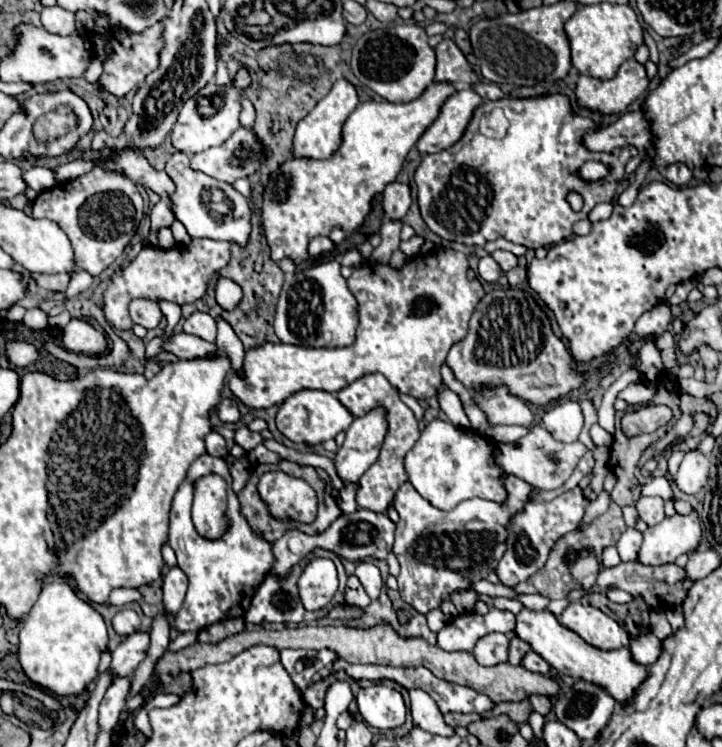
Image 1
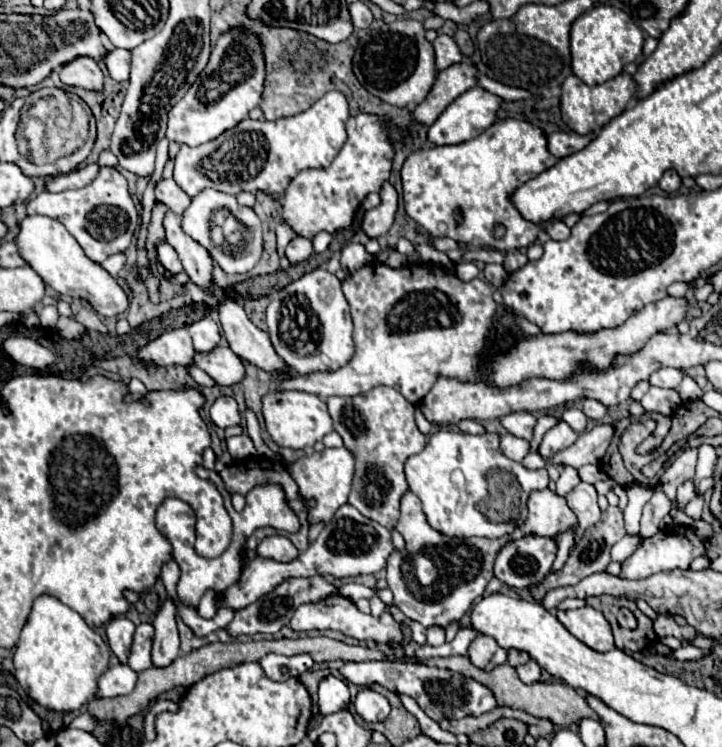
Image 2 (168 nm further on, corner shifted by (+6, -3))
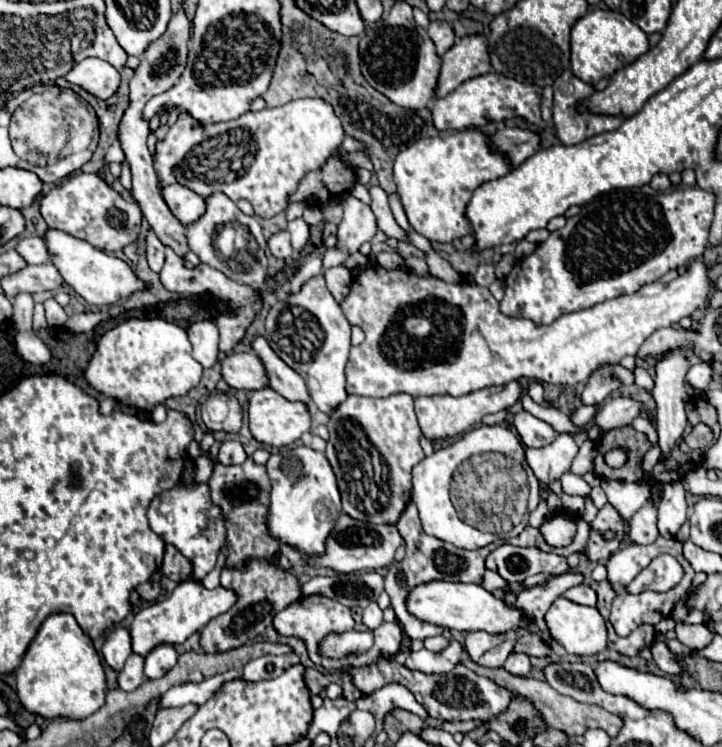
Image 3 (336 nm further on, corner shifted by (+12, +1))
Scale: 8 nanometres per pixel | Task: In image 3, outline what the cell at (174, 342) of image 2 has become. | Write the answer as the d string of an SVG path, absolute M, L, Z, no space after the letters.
M128 319L96 339L96 349L84 379L106 397L134 409L152 411L170 397L186 395L200 383L202 367L192 357L192 345L182 327L166 319Z

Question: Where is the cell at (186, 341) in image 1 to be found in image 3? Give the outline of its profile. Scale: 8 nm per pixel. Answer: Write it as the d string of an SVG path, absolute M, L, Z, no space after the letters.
M232 353L220 359L224 381L232 389L264 389L270 379L256 353Z

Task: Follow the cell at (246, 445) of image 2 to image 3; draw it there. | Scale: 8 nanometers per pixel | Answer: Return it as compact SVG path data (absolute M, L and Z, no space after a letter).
M236 439L224 441L220 451L218 451L218 457L216 457L216 461L222 463L222 465L236 465L236 463L242 463L244 459L246 459L246 453Z

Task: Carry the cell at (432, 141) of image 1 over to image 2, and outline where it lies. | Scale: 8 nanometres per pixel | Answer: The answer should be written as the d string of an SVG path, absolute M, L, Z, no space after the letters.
M482 87L468 89L466 93L462 93L456 101L452 101L444 109L444 113L434 121L434 125L430 125L428 143L430 145L454 145L454 143L462 143L466 139L474 139L474 135L480 135L482 131L486 131L486 127L490 127L490 123L494 123L500 103L502 103L502 99L498 95L492 95L492 93L484 91Z

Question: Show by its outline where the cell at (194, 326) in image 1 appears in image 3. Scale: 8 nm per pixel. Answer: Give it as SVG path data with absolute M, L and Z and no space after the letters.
M198 321L188 329L190 343L194 347L194 359L204 367L218 363L218 329L212 321Z

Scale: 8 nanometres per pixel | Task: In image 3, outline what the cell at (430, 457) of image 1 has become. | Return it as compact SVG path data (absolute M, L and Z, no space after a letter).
M502 425L470 429L452 445L422 459L412 469L412 479L412 501L420 511L424 531L460 549L480 549L496 539L520 535L528 525L528 512L535 510L540 501L540 486L526 463L524 445Z

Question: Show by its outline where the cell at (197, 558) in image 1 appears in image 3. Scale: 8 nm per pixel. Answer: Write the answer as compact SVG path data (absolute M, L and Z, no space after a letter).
M186 483L176 485L164 493L158 493L148 507L150 529L154 533L160 533L160 537L166 543L172 543L180 553L184 553L192 561L194 579L206 577L212 571L212 567L216 565L218 553L226 539L224 525L222 525L224 521L220 521L218 517L220 517L220 511L216 511L216 507L212 507L212 503L208 505L208 487L206 485L200 485L200 487L192 487Z

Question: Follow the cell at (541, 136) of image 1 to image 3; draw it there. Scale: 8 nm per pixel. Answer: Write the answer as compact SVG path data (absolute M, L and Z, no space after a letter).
M464 129L442 137L420 139L420 143L404 149L394 163L394 181L412 229L430 241L444 243L472 233L464 217L464 207L472 191L484 181L504 177L510 169L508 159L500 159L500 155L492 155L484 147L484 133Z

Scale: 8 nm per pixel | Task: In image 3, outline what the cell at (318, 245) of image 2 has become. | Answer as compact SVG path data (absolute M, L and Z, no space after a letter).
M294 219L294 221L288 223L288 231L292 235L292 247L294 247L294 251L300 251L306 245L308 237L310 237L308 223L304 219Z

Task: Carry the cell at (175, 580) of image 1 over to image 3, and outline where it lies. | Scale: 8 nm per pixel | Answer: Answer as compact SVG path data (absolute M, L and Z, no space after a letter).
M160 645L154 647L148 655L146 655L146 665L144 665L144 675L148 679L160 679L162 675L166 675L174 665L176 665L178 653L174 651L174 647L168 645Z

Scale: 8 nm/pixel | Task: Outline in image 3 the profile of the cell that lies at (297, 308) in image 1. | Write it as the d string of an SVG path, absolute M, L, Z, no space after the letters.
M318 275L306 281L300 293L278 301L268 311L264 337L276 355L306 381L312 403L324 415L332 415L332 411L346 401L348 393L344 389L344 367L350 351L350 323L332 293L326 289L324 277Z

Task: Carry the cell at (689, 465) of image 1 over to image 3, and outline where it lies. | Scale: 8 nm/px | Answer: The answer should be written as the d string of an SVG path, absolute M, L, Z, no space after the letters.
M680 481L664 485L664 499L658 505L658 529L666 539L674 539L678 529L688 519L688 505L684 497L684 487Z

